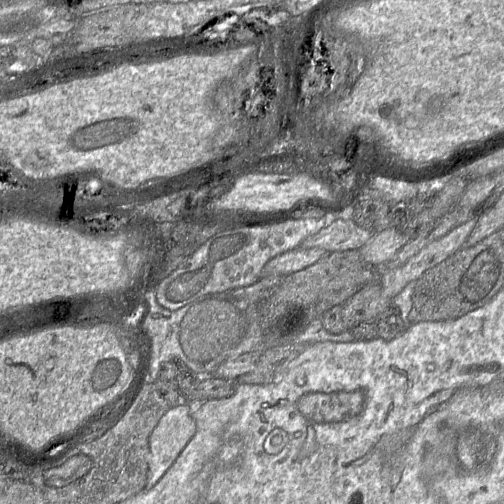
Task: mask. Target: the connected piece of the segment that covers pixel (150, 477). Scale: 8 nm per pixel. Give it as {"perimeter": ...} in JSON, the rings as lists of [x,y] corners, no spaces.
{"perimeter":[[[185,401],[170,407],[150,434],[145,489],[160,480],[195,434],[193,408]]]}

